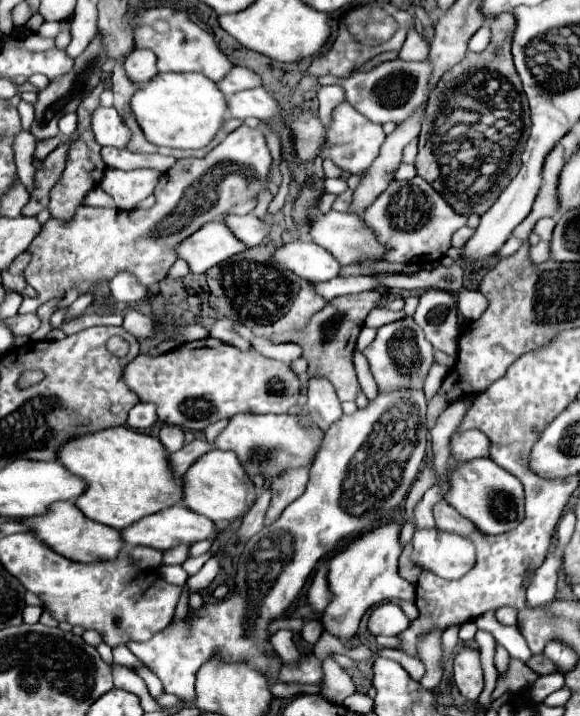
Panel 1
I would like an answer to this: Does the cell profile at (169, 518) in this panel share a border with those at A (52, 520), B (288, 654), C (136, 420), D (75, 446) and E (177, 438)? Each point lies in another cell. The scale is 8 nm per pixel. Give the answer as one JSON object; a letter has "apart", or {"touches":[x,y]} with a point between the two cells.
{"A":{"touches":[122,540]},"B":"apart","C":"apart","D":{"touches":[149,514]},"E":"apart"}

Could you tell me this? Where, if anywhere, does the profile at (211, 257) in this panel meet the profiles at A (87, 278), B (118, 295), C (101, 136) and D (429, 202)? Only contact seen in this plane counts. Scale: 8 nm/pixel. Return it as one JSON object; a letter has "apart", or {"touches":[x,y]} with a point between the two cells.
{"A":{"touches":[191,233]},"B":"apart","C":"apart","D":"apart"}

